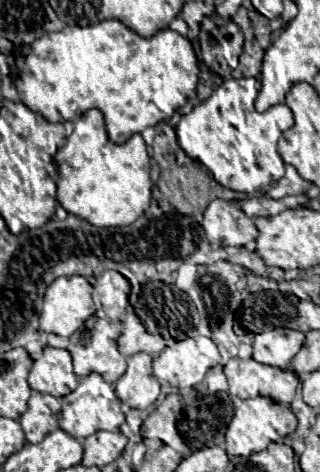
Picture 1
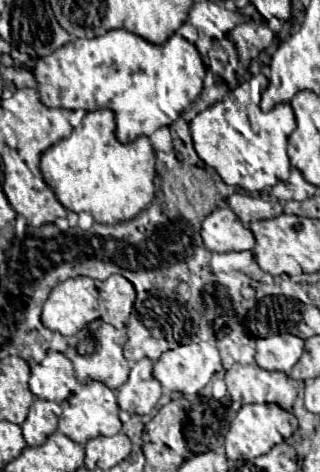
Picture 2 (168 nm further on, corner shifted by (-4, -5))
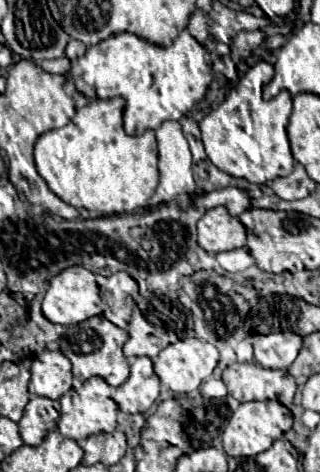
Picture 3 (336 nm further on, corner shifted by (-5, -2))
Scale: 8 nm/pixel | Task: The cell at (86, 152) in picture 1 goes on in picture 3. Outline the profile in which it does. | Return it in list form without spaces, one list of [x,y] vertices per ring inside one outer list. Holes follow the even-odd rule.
[[[115,96],[107,100],[93,100],[77,110],[73,120],[55,130],[43,132],[35,142],[35,164],[39,176],[47,182],[47,186],[67,204],[75,208],[85,208],[89,212],[131,212],[137,208],[149,206],[151,196],[159,184],[159,170],[157,170],[157,142],[155,132],[147,130],[141,136],[127,136],[123,130],[123,106],[125,100]]]

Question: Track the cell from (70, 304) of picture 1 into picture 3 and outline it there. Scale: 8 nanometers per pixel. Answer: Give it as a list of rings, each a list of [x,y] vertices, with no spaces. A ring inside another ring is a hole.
[[[69,266],[67,270],[61,270],[57,276],[49,280],[49,290],[45,294],[41,308],[47,320],[63,326],[79,324],[91,316],[101,314],[103,302],[99,296],[99,286],[95,282],[95,274],[83,266]]]

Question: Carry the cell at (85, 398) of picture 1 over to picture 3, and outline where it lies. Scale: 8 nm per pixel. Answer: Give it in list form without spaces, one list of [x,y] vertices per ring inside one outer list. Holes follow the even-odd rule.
[[[89,378],[83,382],[79,390],[71,390],[65,396],[61,396],[61,416],[59,416],[59,432],[71,440],[83,440],[91,434],[101,434],[101,432],[113,432],[117,428],[117,404],[113,402],[115,388],[103,378]]]

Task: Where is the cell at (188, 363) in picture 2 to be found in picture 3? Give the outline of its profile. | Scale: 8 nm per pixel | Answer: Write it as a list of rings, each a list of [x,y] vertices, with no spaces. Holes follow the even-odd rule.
[[[183,338],[169,344],[153,360],[153,370],[159,380],[177,394],[189,394],[211,376],[219,360],[213,344],[199,338]]]

